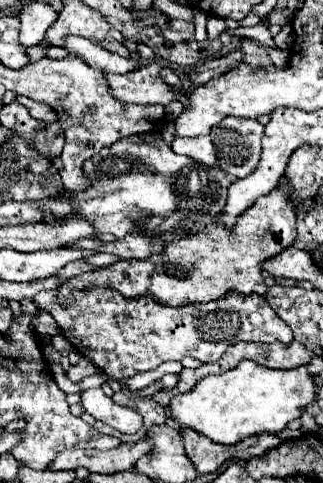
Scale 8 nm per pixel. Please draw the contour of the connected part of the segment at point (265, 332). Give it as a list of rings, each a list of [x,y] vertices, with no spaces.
[[[89,287],[87,291],[79,291],[75,295],[75,301],[69,305],[63,305],[59,299],[55,299],[55,293],[51,291],[39,291],[35,295],[35,303],[41,311],[51,313],[57,325],[61,327],[61,333],[71,341],[71,345],[83,357],[91,359],[111,379],[133,377],[135,373],[151,371],[159,367],[163,361],[181,361],[183,357],[193,357],[193,359],[199,359],[201,363],[215,363],[221,359],[227,347],[237,341],[253,341],[253,343],[281,341],[285,345],[293,341],[293,331],[289,329],[289,325],[259,295],[247,295],[247,299],[243,299],[241,295],[227,295],[227,299],[219,299],[215,303],[193,303],[185,307],[169,307],[169,305],[161,305],[151,297],[129,299],[109,287]]]

